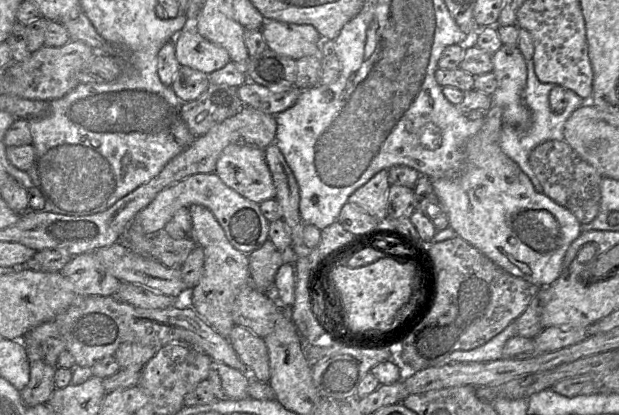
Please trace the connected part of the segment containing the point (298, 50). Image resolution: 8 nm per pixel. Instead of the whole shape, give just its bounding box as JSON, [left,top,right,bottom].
[261,20,323,60]

